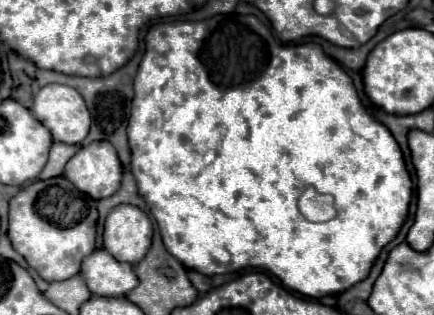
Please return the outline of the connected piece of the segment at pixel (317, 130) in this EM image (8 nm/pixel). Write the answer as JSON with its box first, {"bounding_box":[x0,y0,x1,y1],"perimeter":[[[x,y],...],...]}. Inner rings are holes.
{"bounding_box":[128,16,412,298],"perimeter":[[[214,16],[202,22],[162,22],[148,30],[146,34],[146,52],[138,66],[138,74],[134,78],[134,98],[128,120],[128,144],[132,152],[132,174],[138,184],[140,196],[146,200],[164,240],[166,250],[180,260],[186,268],[196,270],[206,276],[226,274],[234,270],[242,270],[248,266],[264,268],[274,274],[286,288],[310,296],[322,298],[328,294],[340,294],[364,280],[380,254],[380,250],[394,240],[400,226],[406,220],[408,204],[412,196],[412,182],[406,170],[402,152],[392,138],[390,130],[376,122],[360,104],[352,78],[330,58],[324,54],[320,44],[306,42],[300,44],[300,56],[296,44],[284,44],[254,16]],[[304,188],[316,188],[322,194],[334,196],[336,202],[336,218],[330,222],[308,222],[298,210],[298,198]]]}

